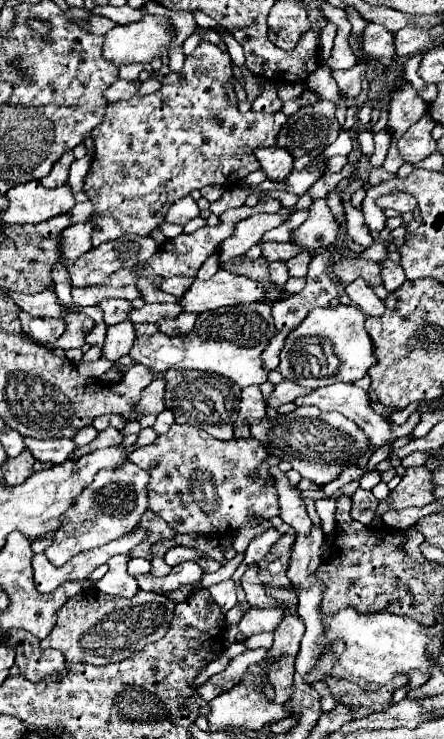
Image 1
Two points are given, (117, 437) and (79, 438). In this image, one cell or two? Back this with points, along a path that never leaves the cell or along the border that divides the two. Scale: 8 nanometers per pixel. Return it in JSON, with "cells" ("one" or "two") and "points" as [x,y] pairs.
{"cells":"two","points":[[77,446],[88,445],[88,443],[94,441],[94,439],[98,436],[99,432]]}

